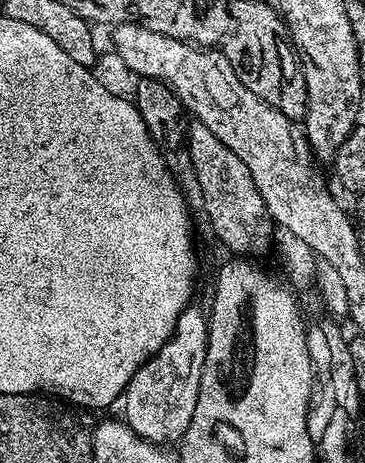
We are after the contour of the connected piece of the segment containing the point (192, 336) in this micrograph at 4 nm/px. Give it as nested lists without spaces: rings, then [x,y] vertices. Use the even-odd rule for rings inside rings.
[[[185,306],[181,311],[167,341],[136,370],[122,396],[123,422],[134,429],[138,437],[151,443],[168,445],[171,439],[172,442],[179,440],[194,413],[200,371],[204,367],[204,354],[208,348],[208,321],[205,312],[192,306]]]

